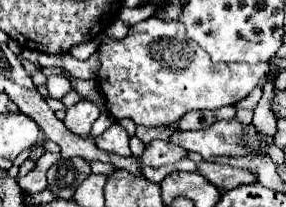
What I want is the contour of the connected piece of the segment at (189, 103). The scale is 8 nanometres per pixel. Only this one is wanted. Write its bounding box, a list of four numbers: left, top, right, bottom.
[98,19,270,125]

